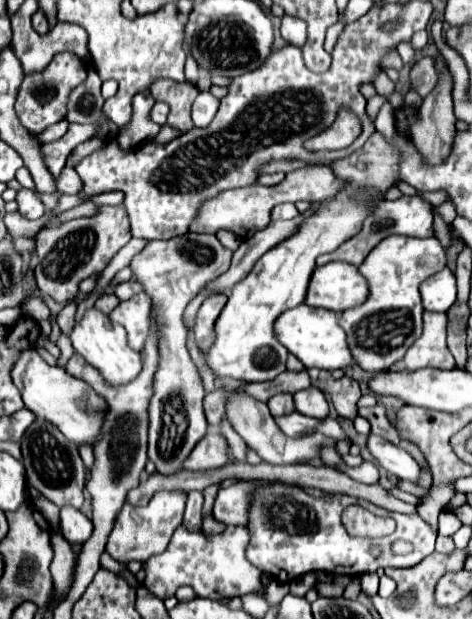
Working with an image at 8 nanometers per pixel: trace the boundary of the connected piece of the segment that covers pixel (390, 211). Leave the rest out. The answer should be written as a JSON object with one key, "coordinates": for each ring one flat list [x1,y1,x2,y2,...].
{"coordinates":[[419,194,415,196,403,196,395,202,389,202,389,200,383,200,377,204,375,212,363,222,363,228,361,232,343,242,335,252,331,254,323,254,321,258,317,258,317,266,321,264,327,264,327,262,333,262,333,260,341,260,341,262,351,262,353,266,359,266,367,254,377,246,377,242,381,242,383,238,391,236,391,234,403,234,403,236,417,236,417,238,427,238,427,236,433,236,433,206,429,202,425,202]]}

